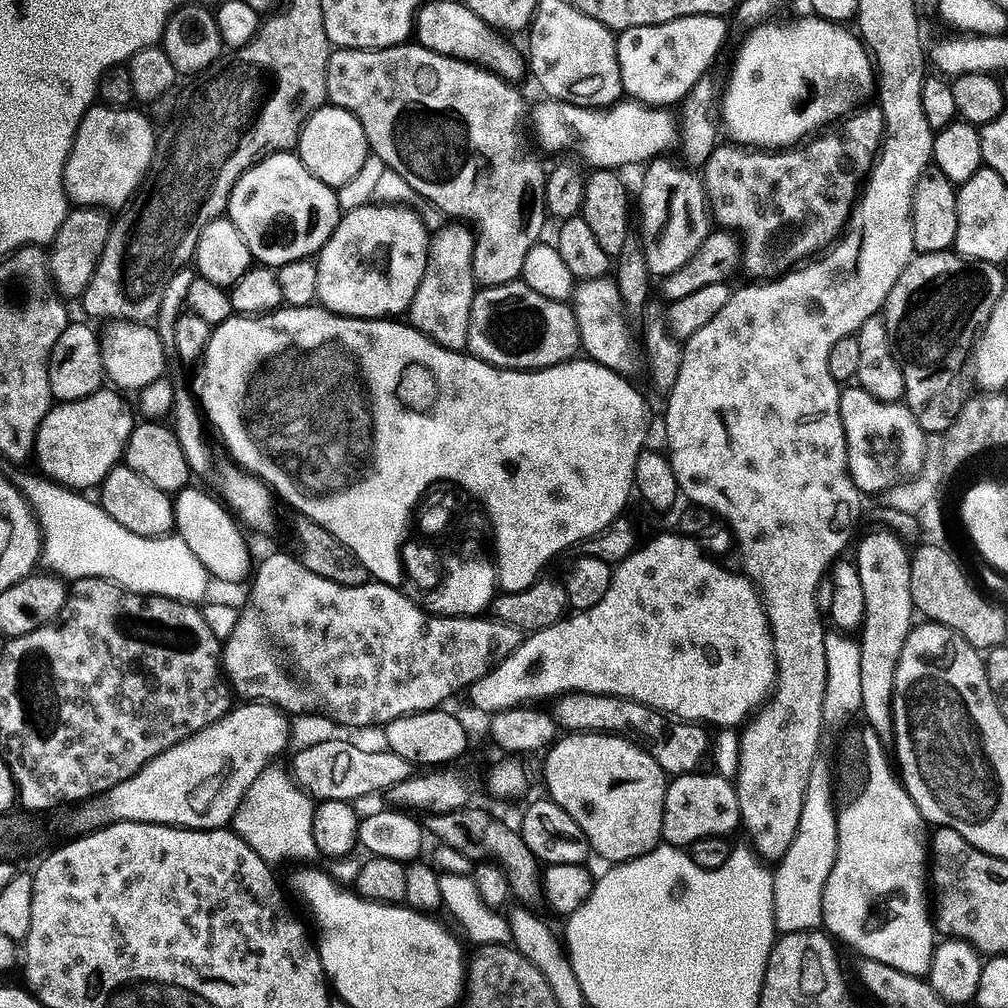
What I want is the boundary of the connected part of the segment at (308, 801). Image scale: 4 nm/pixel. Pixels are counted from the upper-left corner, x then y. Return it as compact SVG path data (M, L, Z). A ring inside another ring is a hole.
M269 766L250 786L250 790L244 796L243 804L236 811L234 830L249 844L254 854L258 854L268 864L279 866L279 864L288 864L291 860L312 862L314 861L312 859L317 859L318 856L314 842L314 818L316 817L314 800L296 784L287 767L276 767Z

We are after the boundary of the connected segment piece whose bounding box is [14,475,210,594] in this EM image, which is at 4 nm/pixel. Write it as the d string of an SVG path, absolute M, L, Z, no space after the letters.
M36 476L15 477L14 483L20 493L28 499L28 504L40 521L42 533L42 564L49 573L68 582L77 580L111 580L112 583L141 594L180 594L176 592L204 592L210 583L209 572L194 556L183 538L177 534L149 538L139 536L126 526L118 526L110 514L106 514L99 503L92 504L87 495L54 484L46 478Z

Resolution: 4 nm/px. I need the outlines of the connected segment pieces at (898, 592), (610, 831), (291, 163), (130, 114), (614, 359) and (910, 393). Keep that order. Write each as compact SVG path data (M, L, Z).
M891 529L880 530L864 537L859 548L856 565L859 576L862 578L863 593L866 597L866 614L864 623L860 628L859 645L861 650L860 668L862 668L862 714L865 715L869 729L879 736L885 746L893 745L893 714L892 698L894 690L894 678L897 676L898 659L901 657L902 648L906 638L912 632L916 619L916 611L913 606L913 591L911 589L912 554L907 543Z
M568 734L557 739L547 749L544 760L544 784L548 787L547 799L566 810L580 828L580 835L587 840L588 847L609 865L628 864L632 860L650 854L661 847L664 838L664 807L670 783L662 766L650 758L636 744L623 740L621 736L599 734Z
M295 151L274 152L259 160L236 182L226 216L234 222L234 226L238 226L246 246L250 246L253 261L265 268L279 270L282 266L290 266L290 262L319 257L340 225L342 207L337 193L337 189L326 186L310 174Z
M94 106L82 118L64 167L64 189L75 207L123 210L144 185L156 153L158 132L145 113L144 117L134 109Z
M605 278L602 280L585 280L575 289L574 311L580 331L580 346L583 355L587 359L593 360L596 364L606 366L614 370L619 376L631 377L632 371L636 368L636 350L638 354L638 344L632 341L632 328L628 325L630 315L624 306L622 294L619 293L619 286L615 279Z
M955 251L920 254L884 303L882 315L904 371L904 400L926 434L945 434L952 426L952 391L964 367L969 367L978 333L1002 295L1000 272L997 265L967 261Z

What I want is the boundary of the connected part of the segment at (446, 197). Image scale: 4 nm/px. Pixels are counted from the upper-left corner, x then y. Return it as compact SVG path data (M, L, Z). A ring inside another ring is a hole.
M409 42L398 47L381 48L378 51L362 51L356 48L337 49L333 51L330 66L327 67L327 92L329 103L336 108L344 109L354 114L362 122L366 131L369 149L375 156L385 162L388 170L397 172L402 179L411 186L422 201L429 200L438 211L452 222L463 222L471 226L476 235L476 249L472 255L472 269L477 285L481 289L490 287L502 287L508 283L514 283L521 279L526 256L530 254L532 247L541 243L544 232L545 211L545 183L546 168L528 156L524 149L524 128L526 132L526 117L529 115L529 105L524 105L524 96L519 92L515 83L496 76L486 68L479 67L466 60L454 60L450 56L443 56L437 52L431 52L429 48L417 43Z

